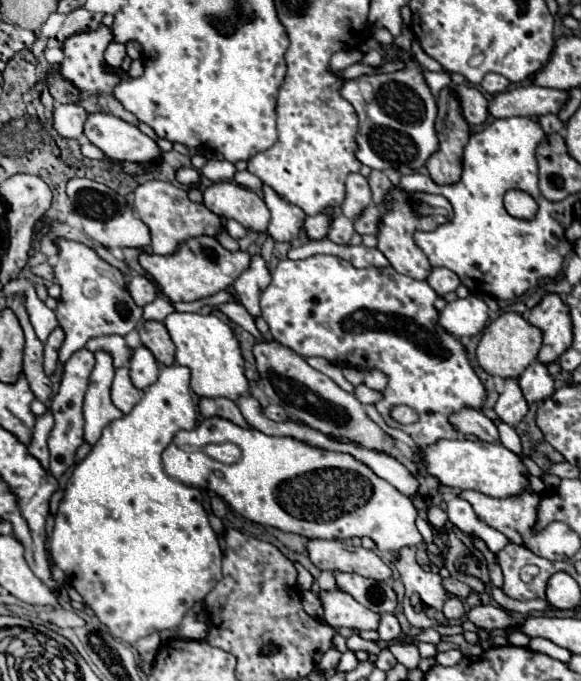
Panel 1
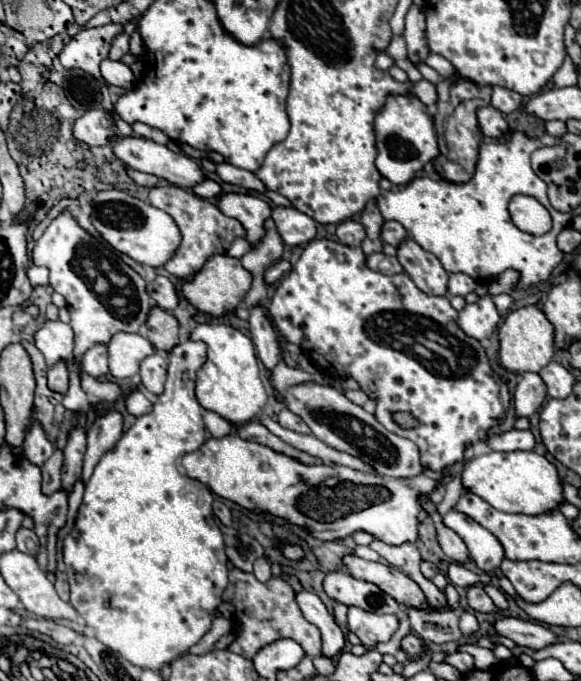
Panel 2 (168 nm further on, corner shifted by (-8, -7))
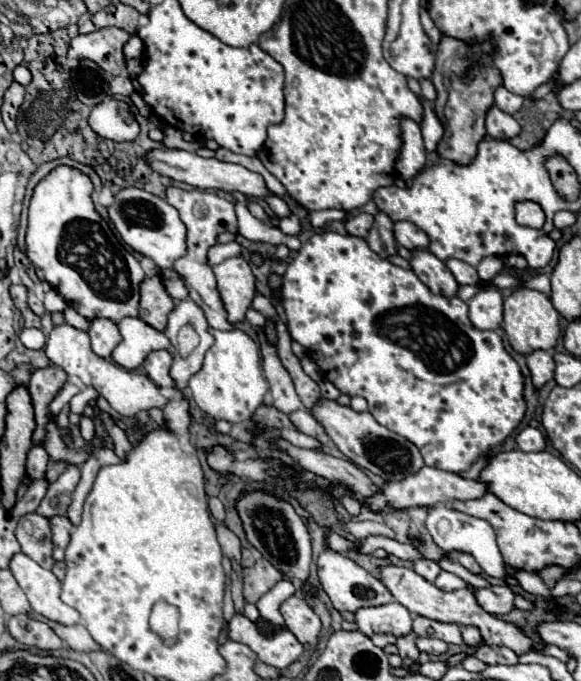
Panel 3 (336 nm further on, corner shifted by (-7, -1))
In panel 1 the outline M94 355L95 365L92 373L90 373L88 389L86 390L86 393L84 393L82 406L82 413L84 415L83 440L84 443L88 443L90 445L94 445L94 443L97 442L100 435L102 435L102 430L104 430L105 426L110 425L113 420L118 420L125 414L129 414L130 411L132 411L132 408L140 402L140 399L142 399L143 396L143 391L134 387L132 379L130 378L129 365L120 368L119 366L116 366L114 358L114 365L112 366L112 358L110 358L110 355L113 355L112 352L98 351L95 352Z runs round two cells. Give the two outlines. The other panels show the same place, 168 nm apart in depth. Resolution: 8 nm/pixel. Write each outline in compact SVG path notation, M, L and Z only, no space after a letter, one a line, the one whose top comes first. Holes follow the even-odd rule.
M95 352L95 365L84 393L82 413L84 415L84 443L94 445L105 426L125 414L116 408L111 399L111 384L115 376L115 358L112 366L112 352Z
M129 365L120 368L116 366L115 376L111 384L111 399L116 408L123 414L129 414L132 408L142 399L143 391L134 387L130 378Z

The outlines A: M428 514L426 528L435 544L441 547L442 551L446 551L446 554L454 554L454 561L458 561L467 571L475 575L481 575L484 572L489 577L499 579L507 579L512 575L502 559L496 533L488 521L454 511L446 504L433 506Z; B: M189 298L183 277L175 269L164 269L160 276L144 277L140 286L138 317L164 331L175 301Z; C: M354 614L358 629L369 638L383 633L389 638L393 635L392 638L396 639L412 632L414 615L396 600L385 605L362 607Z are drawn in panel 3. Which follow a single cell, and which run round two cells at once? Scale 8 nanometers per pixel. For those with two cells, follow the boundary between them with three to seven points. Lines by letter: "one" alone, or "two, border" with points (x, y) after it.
A: two, border (453, 553), (455, 551), (466, 552), (484, 571)
B: two, border (160, 275), (166, 292), (174, 301)
C: one

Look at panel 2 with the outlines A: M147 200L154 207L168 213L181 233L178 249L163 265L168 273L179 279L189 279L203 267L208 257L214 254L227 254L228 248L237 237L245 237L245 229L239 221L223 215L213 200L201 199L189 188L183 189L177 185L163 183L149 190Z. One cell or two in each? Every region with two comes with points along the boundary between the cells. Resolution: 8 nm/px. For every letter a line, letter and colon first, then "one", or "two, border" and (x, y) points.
A: one

